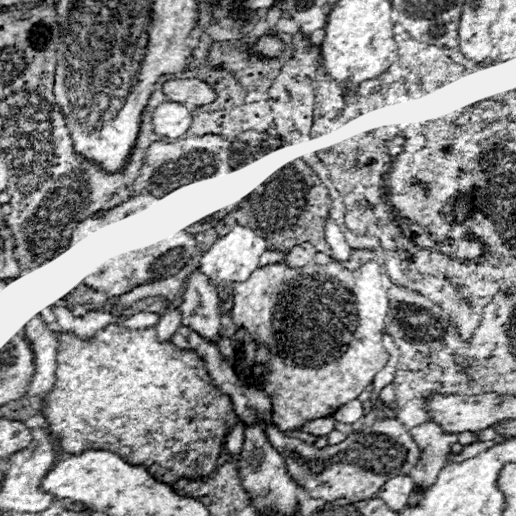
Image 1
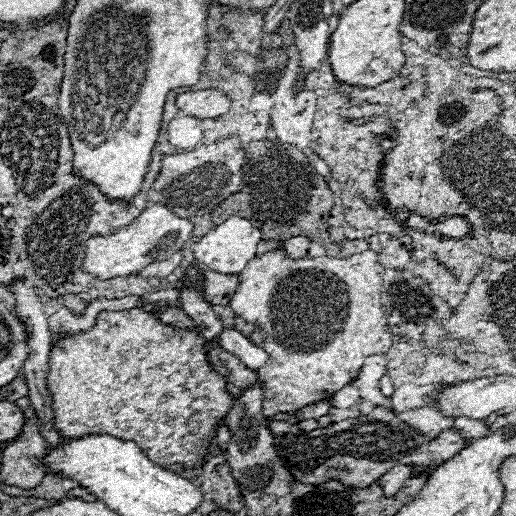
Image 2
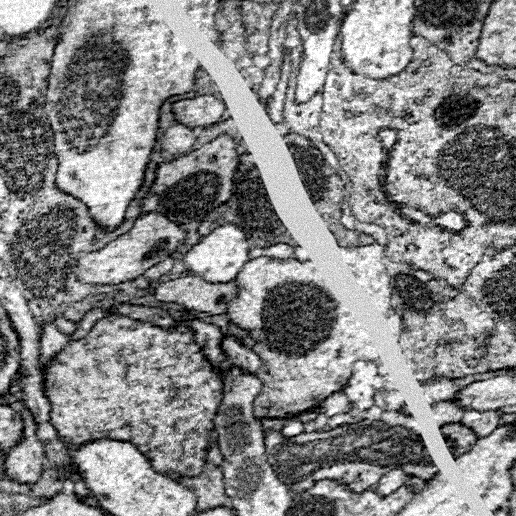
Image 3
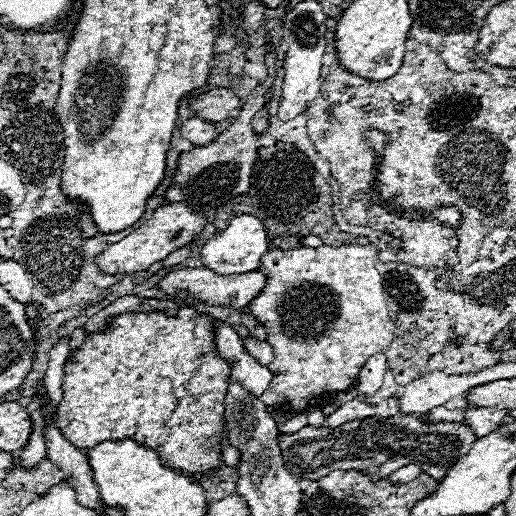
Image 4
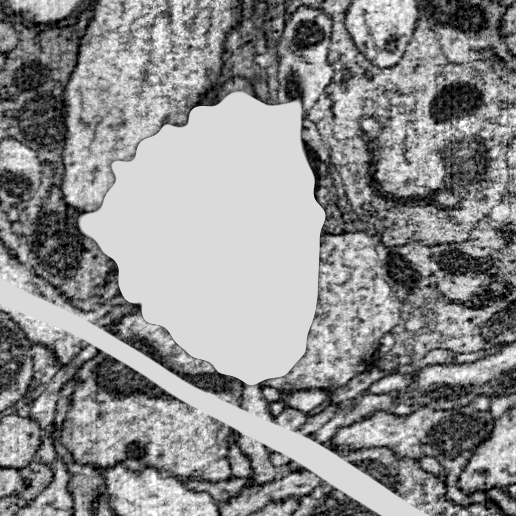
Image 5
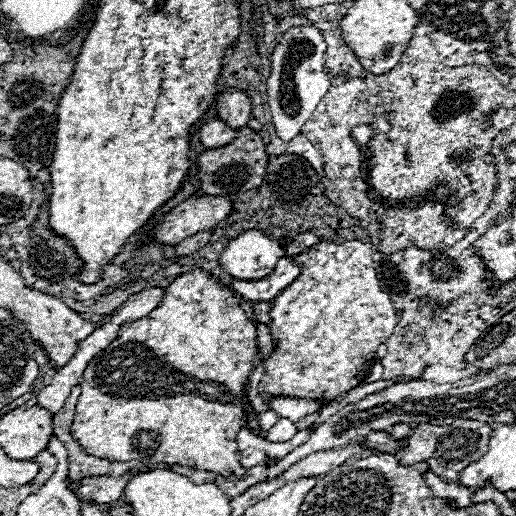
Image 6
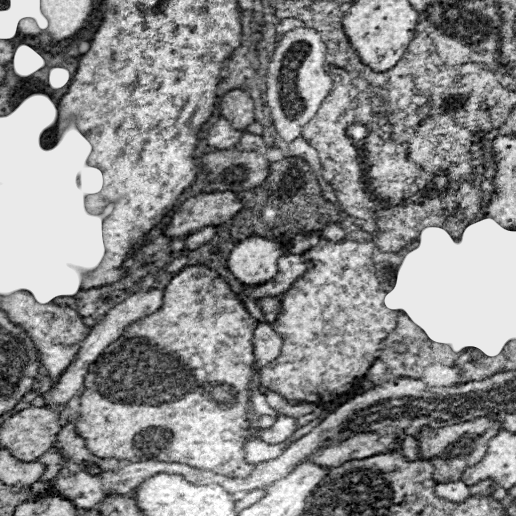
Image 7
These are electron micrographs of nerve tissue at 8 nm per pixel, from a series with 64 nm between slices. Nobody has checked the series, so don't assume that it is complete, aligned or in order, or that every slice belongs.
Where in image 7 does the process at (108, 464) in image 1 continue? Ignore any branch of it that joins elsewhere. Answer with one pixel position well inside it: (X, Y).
(204, 515)

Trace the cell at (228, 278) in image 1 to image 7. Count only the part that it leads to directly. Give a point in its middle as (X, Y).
(253, 262)

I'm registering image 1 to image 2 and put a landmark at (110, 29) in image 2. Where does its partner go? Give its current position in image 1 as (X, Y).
(103, 15)

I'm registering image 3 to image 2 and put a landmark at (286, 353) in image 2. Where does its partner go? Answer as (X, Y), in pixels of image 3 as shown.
(275, 360)

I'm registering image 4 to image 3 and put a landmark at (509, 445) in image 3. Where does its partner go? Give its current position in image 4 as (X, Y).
(504, 448)

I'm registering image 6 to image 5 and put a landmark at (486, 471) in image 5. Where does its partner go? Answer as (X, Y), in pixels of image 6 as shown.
(481, 480)

